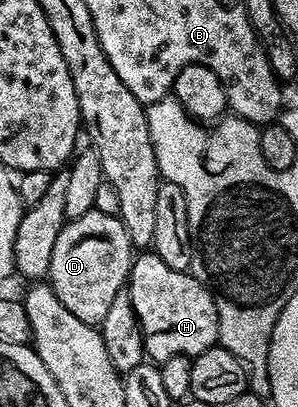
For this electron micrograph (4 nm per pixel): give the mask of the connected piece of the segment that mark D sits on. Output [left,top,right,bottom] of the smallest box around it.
[48,210,132,326]

